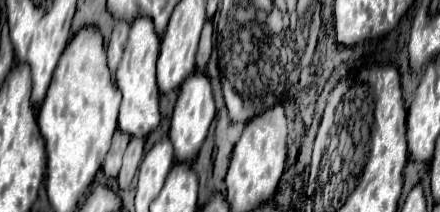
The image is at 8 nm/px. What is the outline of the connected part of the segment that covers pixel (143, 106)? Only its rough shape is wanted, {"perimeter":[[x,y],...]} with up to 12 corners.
{"perimeter":[[149,17],[131,23],[115,85],[119,129],[145,139],[161,121]]}

